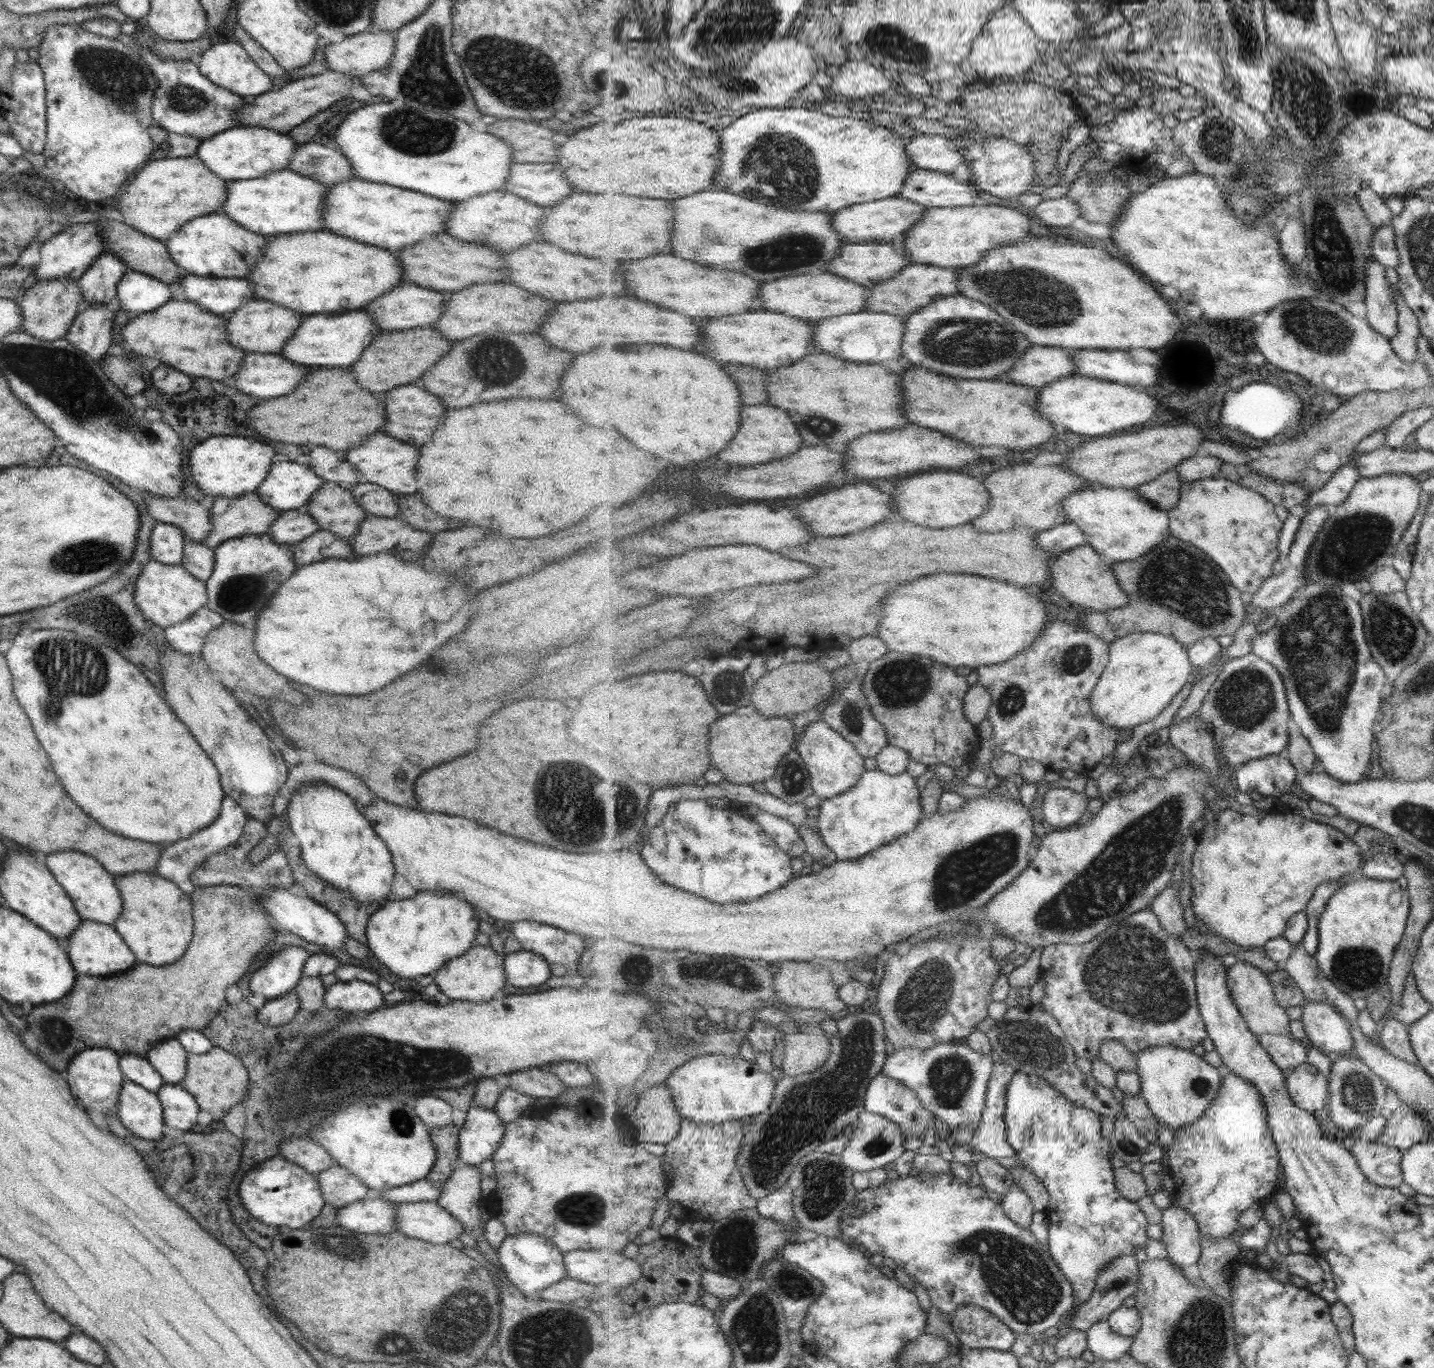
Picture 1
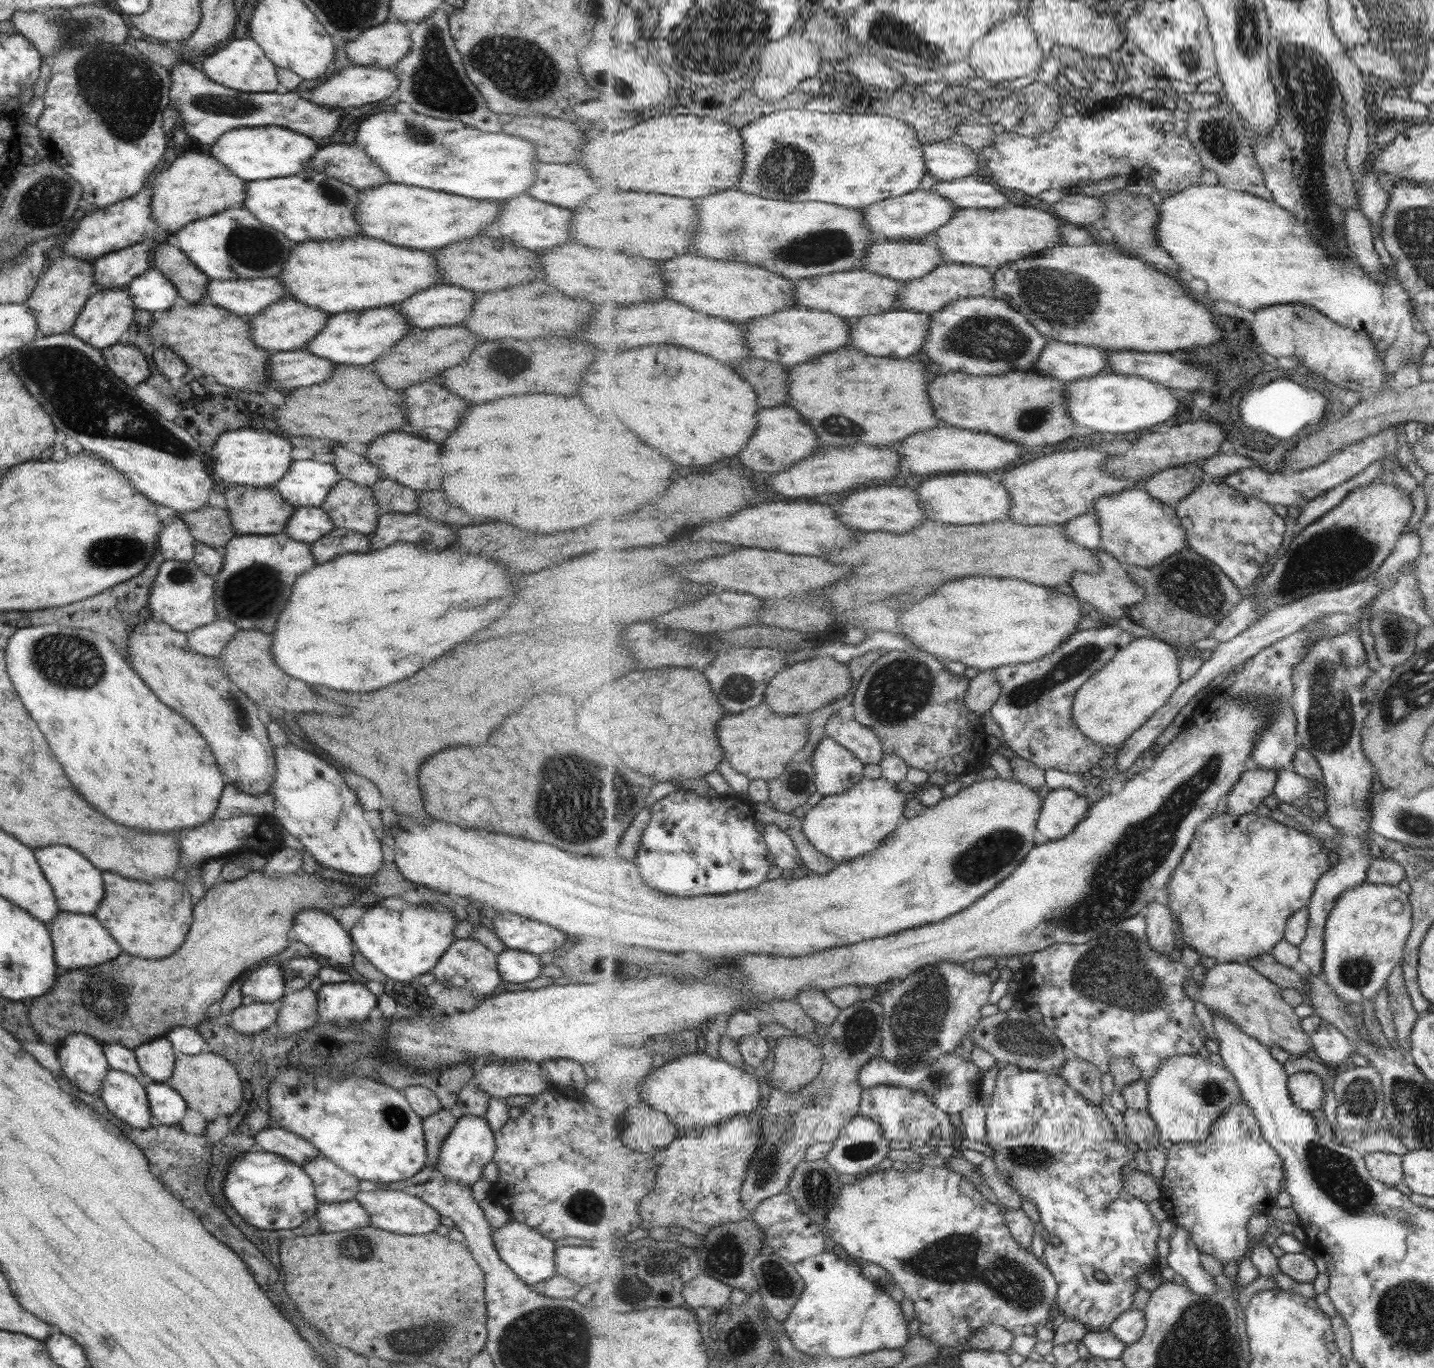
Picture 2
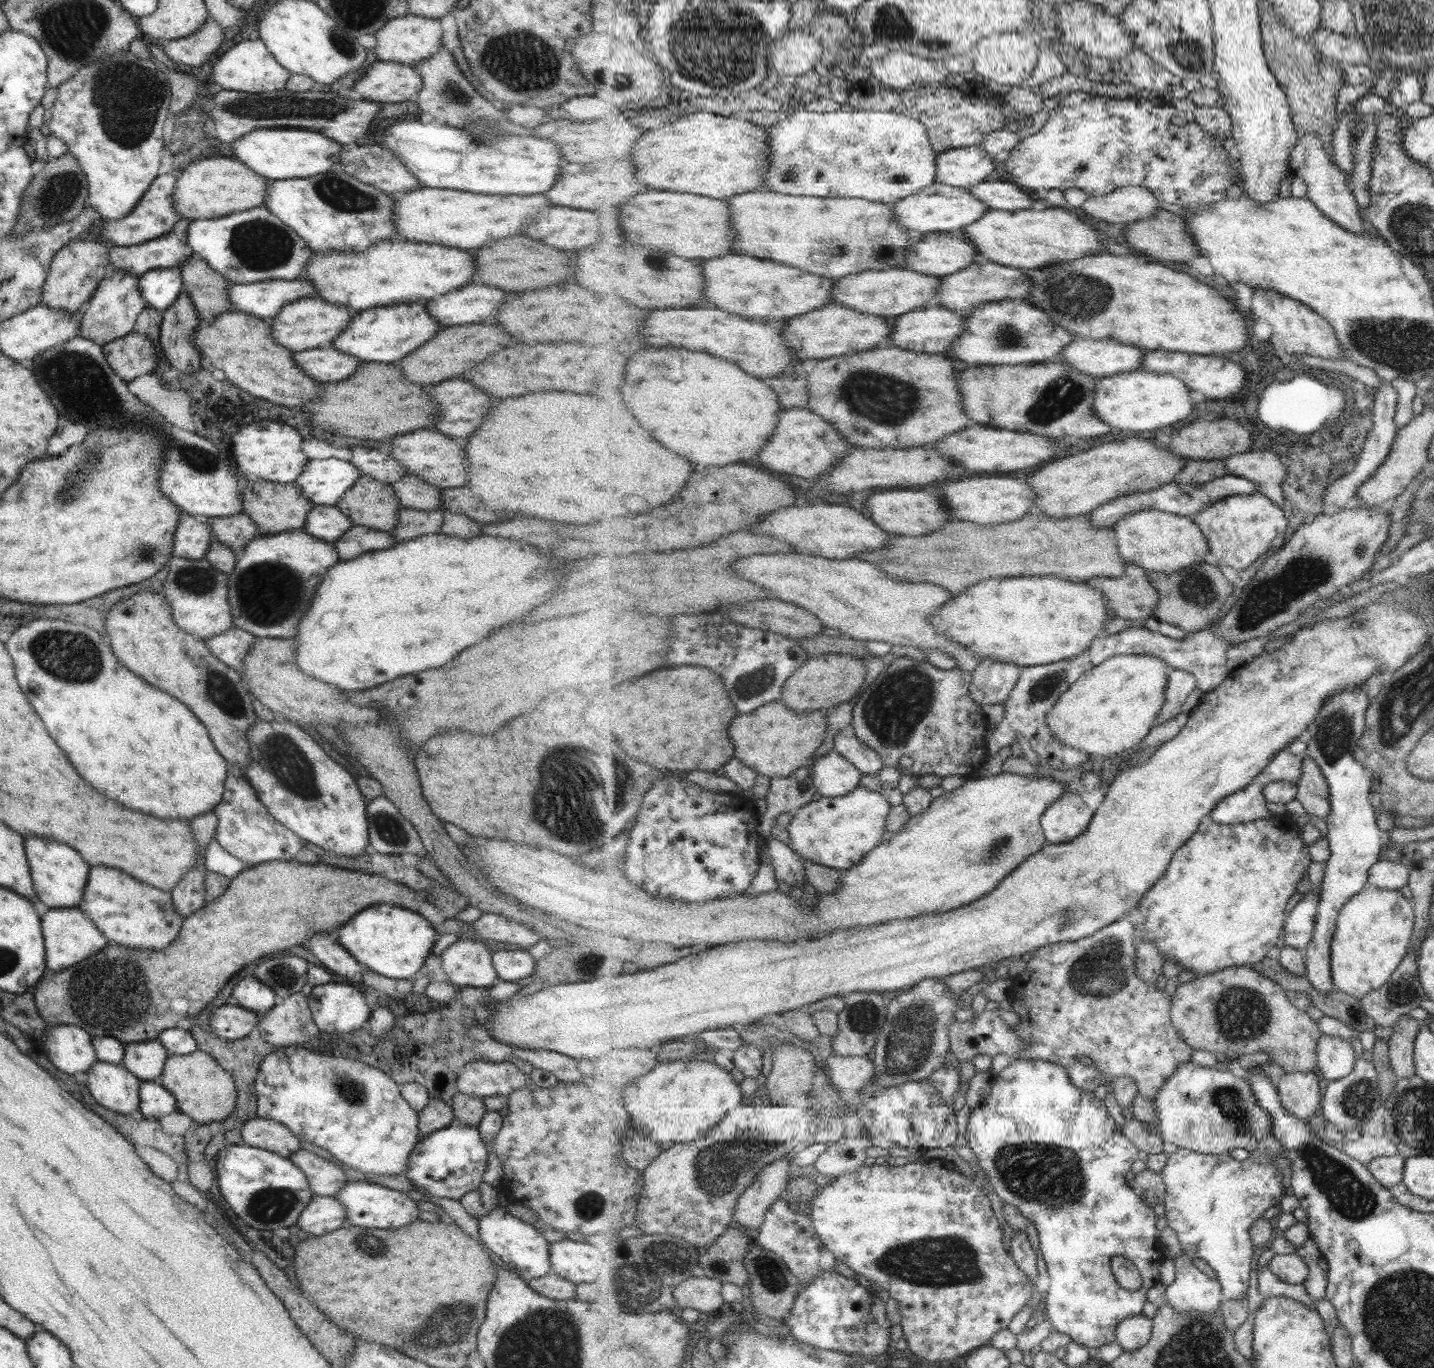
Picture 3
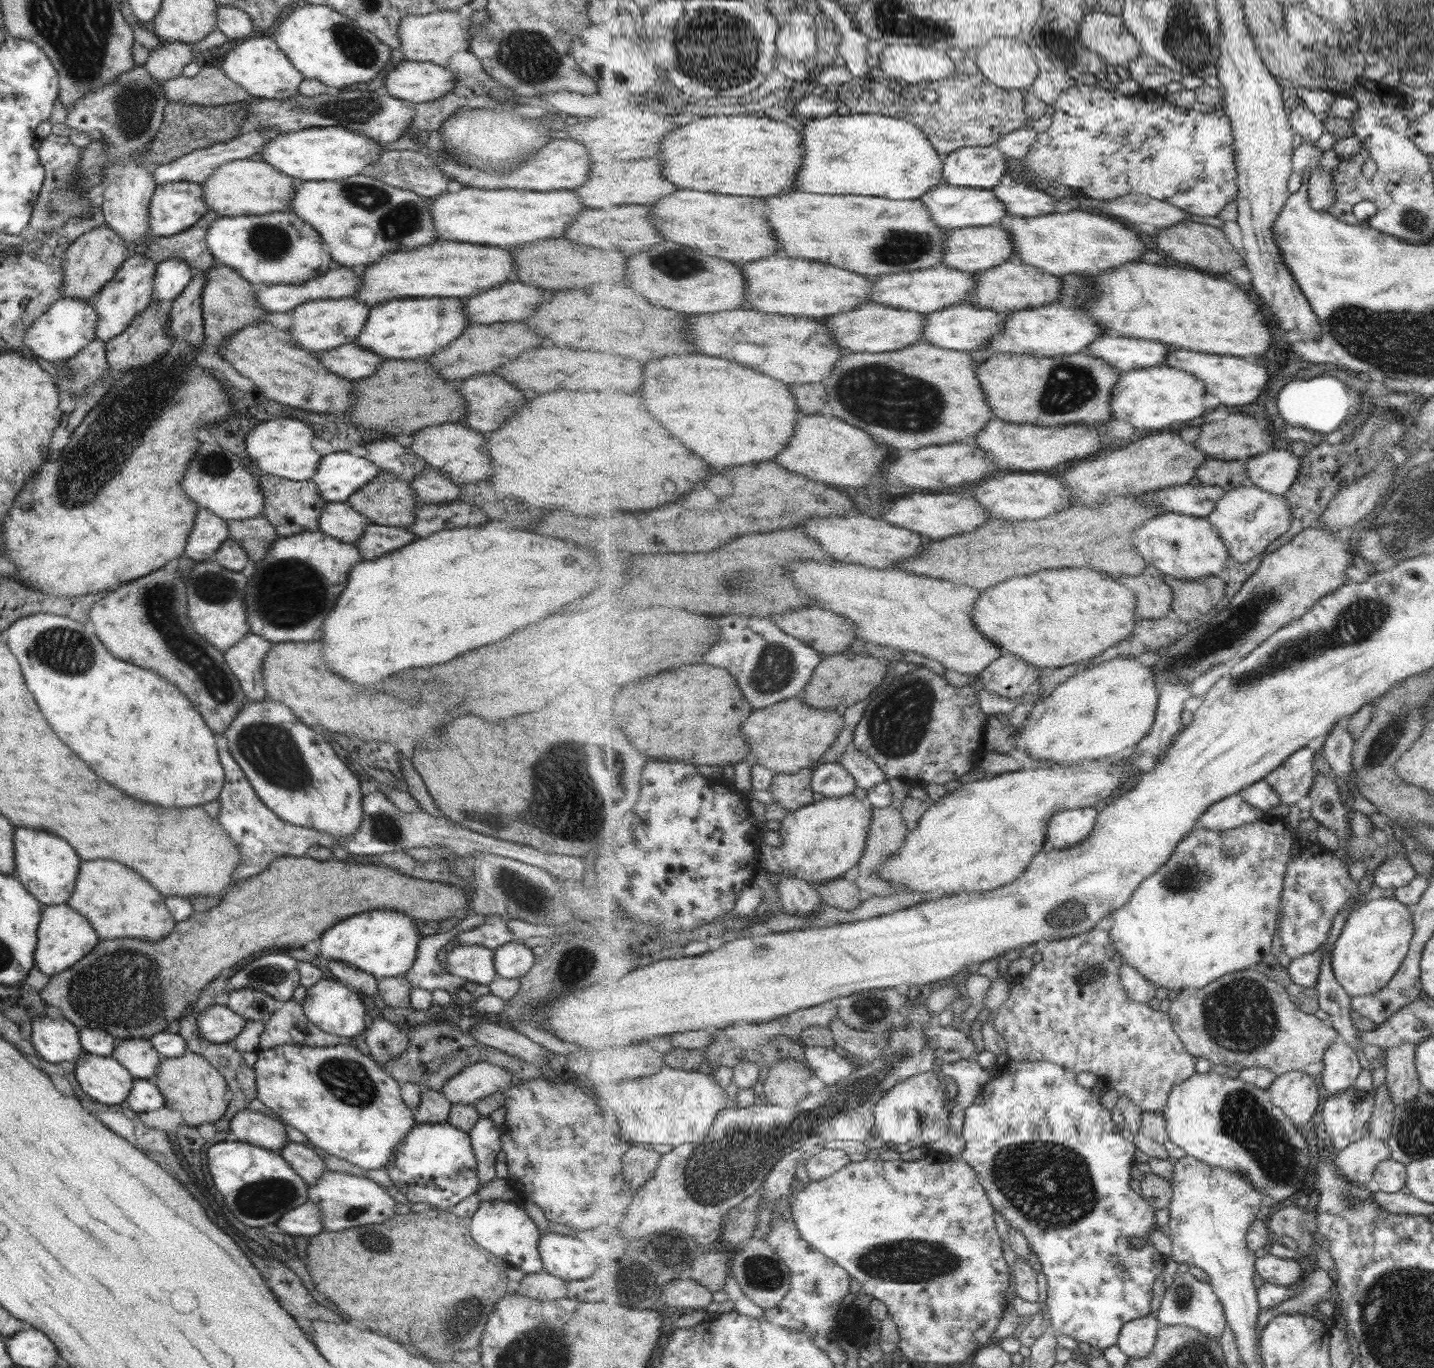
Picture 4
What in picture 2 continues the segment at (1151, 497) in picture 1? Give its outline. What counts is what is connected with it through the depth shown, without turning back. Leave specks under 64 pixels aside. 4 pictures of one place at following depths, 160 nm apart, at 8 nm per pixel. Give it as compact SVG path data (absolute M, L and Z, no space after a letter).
M1201 462L1172 466L1155 473L1141 486L1165 504L1176 506L1191 490L1208 479Z

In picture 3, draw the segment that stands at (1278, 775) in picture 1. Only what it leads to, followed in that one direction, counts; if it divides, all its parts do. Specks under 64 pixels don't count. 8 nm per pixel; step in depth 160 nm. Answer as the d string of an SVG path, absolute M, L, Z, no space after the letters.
M1255 779L1247 788L1223 799L1211 811L1210 818L1219 824L1241 824L1264 818L1273 819L1275 814L1269 812L1267 801L1263 784Z

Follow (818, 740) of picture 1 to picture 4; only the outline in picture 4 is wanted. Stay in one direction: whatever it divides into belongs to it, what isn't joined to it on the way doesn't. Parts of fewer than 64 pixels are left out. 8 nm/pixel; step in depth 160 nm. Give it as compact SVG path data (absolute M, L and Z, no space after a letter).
M840 762L818 764L814 768L812 788L827 798L849 796L857 786L855 777Z

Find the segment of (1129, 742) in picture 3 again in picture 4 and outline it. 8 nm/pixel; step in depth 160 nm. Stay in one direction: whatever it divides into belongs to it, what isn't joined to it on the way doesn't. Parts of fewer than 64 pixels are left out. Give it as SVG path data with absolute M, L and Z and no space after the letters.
M1121 656L1081 670L1039 701L1018 732L1014 732L1017 748L1025 750L1031 756L1038 756L1041 761L1047 760L1047 766L1079 765L1089 760L1114 759L1129 753L1151 734L1159 701L1160 689L1153 668L1143 666L1135 657Z

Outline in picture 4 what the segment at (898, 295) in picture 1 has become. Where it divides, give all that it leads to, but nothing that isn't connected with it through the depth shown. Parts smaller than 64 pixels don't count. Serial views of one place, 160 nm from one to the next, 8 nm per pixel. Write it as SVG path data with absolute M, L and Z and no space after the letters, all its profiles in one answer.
M1010 260L991 270L974 273L973 276L976 278L976 287L970 292L969 303L1003 314L1046 306L1058 302L1062 296L1062 280L1058 276L1019 260Z

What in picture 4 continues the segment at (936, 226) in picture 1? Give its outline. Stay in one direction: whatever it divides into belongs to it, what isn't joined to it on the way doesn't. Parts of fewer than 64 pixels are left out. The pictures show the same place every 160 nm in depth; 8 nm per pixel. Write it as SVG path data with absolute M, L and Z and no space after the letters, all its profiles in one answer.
M1060 210L1031 218L1006 217L999 226L1006 228L1014 242L1014 260L1042 268L1058 277L1066 274L1099 276L1104 270L1141 263L1141 256L1149 251L1133 228L1121 220L1083 210Z

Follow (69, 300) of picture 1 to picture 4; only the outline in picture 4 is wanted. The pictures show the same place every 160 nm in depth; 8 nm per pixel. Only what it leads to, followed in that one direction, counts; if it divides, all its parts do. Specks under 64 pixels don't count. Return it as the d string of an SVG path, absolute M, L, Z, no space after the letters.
M105 225L95 227L78 236L69 245L65 255L61 256L64 274L62 298L73 297L86 301L93 293L98 292L106 282L109 282L127 258L127 248L123 241L118 234L115 234L115 231Z

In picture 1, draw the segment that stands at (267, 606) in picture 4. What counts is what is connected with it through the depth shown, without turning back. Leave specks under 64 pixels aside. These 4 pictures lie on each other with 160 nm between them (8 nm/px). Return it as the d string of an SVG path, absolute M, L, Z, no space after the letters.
M268 533L223 541L214 548L212 573L204 582L208 596L205 607L223 617L224 622L252 626L279 584L293 574L293 560L292 546L277 544Z

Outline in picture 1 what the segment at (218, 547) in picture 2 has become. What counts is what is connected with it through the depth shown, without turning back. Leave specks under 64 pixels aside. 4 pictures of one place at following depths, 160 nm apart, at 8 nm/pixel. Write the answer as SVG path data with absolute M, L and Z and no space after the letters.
M144 495L147 514L159 523L175 525L190 541L203 543L212 528L210 512L191 497Z

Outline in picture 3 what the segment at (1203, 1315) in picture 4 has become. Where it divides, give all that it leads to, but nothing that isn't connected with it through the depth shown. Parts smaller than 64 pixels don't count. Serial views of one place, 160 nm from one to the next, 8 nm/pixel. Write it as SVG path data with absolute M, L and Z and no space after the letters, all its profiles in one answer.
M1182 1251L1182 1254L1174 1259L1175 1279L1166 1287L1163 1297L1168 1300L1168 1303L1176 1312L1192 1312L1192 1310L1195 1310L1202 1314L1216 1314L1222 1308L1226 1298L1222 1284L1218 1279L1211 1278L1207 1273L1197 1268L1193 1258L1188 1252Z

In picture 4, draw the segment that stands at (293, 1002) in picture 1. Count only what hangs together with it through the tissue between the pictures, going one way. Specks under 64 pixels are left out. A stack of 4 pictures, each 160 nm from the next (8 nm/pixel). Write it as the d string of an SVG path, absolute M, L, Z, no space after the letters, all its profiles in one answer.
M213 1004L199 1012L196 1027L202 1039L211 1044L223 1044L232 1041L241 1032L245 1022L226 1005Z

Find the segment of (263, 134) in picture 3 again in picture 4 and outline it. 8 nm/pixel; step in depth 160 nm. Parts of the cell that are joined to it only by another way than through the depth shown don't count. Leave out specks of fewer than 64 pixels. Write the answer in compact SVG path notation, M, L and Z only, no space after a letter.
M331 125L277 134L275 139L265 144L259 155L261 162L297 181L343 180L348 176L364 174L366 168L385 152L383 149L379 142L367 136Z

